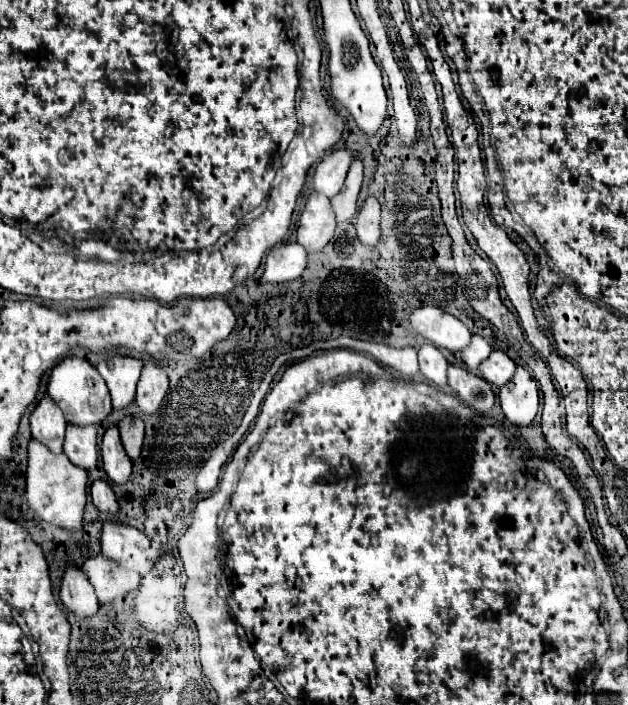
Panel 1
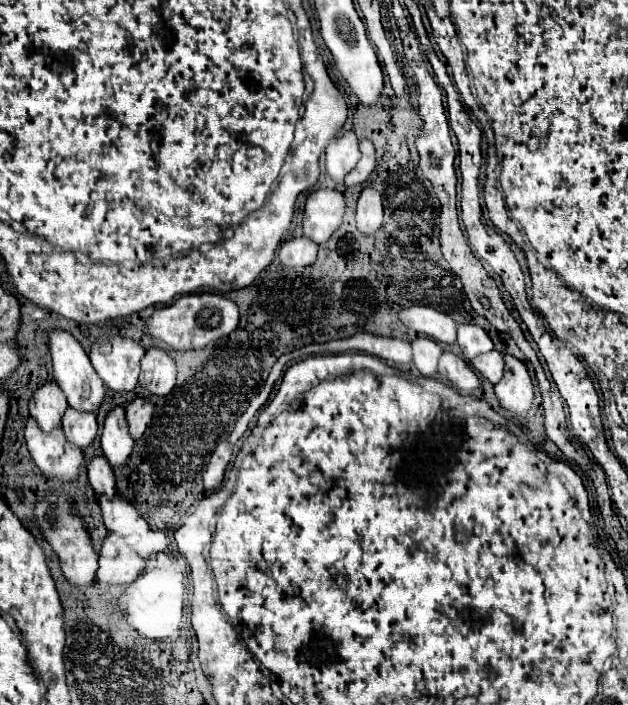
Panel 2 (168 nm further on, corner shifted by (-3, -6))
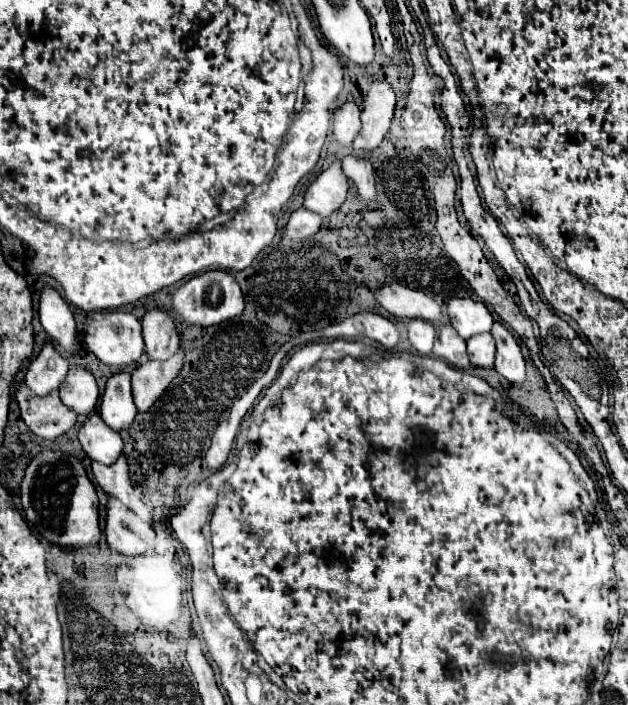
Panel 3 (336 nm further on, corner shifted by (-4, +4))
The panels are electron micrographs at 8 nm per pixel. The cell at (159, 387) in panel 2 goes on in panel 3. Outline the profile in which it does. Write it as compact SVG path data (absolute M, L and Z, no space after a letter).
M153 308L143 316L143 338L145 338L145 350L151 360L167 360L171 358L179 348L179 334L175 328L173 318Z

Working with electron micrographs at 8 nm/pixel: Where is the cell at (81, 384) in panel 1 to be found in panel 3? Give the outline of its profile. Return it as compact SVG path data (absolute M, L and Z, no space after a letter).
M45 286L41 290L41 300L39 300L39 318L43 328L47 330L49 338L69 356L75 358L75 318L67 306L67 302L59 296L57 290Z

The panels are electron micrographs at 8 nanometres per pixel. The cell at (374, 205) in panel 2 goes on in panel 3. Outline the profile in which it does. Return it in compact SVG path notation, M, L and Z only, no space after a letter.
M345 156L343 158L343 170L355 182L361 198L373 200L377 196L377 190L375 190L375 172L373 172L371 160L367 160L367 158L355 158L355 156Z

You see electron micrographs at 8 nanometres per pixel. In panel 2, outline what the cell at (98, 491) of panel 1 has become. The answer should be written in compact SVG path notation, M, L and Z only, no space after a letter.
M104 456L92 458L92 462L88 464L88 480L90 480L96 494L104 494L106 498L114 498L114 494L116 494L114 472Z

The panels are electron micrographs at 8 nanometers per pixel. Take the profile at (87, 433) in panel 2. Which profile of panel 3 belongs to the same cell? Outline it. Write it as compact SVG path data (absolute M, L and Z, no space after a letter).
M81 364L69 368L61 388L59 388L61 400L65 406L75 410L77 414L91 414L95 410L99 390L95 376Z

